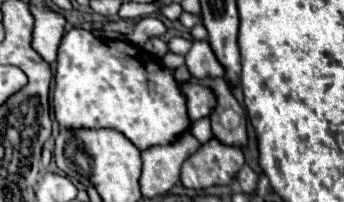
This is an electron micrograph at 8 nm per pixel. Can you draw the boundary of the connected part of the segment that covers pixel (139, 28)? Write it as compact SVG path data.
M149 16L149 18L137 20L135 26L133 26L133 30L131 30L125 38L127 38L127 42L131 42L133 46L143 48L143 44L145 44L147 40L151 40L151 38L155 38L155 36L161 36L165 30L167 30L167 28L165 28L165 24L163 24L159 18Z

